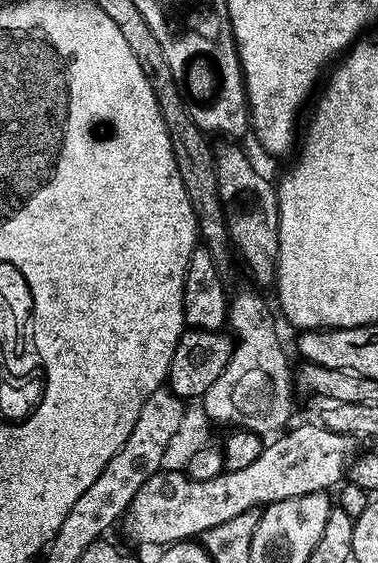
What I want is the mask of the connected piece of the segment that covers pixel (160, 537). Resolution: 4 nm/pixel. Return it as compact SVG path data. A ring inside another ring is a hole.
M319 422L312 423L301 424L298 428L290 427L276 438L270 439L259 458L255 458L255 462L251 462L251 466L246 466L243 470L220 472L215 478L206 480L193 480L187 475L182 475L180 471L156 472L150 480L143 482L139 494L135 494L131 506L125 512L123 525L125 524L126 534L137 544L178 544L180 540L204 537L205 532L211 530L211 526L220 526L239 514L252 512L283 498L299 498L303 494L336 489L342 483L351 461L358 455L358 441L341 432L333 432Z

